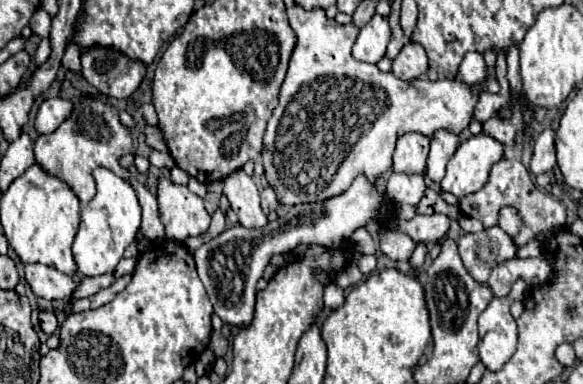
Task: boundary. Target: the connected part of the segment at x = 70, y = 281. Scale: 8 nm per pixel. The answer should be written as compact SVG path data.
M24 264L24 278L26 284L38 298L44 300L64 300L70 298L72 290L78 286L80 276L66 276L56 268L42 266L42 264Z

